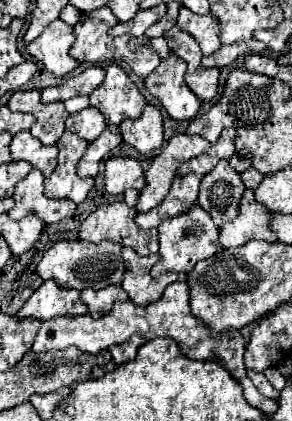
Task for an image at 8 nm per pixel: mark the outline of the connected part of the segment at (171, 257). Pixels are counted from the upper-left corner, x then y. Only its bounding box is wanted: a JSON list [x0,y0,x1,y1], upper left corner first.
[152,204,218,278]

